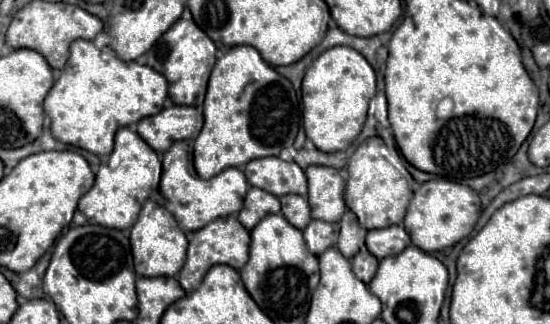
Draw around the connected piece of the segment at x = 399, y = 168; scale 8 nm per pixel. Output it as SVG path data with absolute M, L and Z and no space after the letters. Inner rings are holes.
M378 136L364 140L348 162L348 175L344 200L366 230L402 224L414 192L414 180L406 172L405 159L397 148L388 147Z

